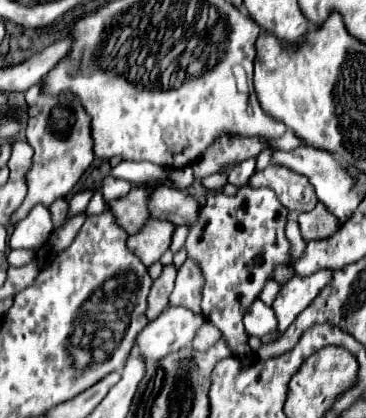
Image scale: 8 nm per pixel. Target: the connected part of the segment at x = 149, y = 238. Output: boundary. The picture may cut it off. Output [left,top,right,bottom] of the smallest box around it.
[127,219,175,265]

